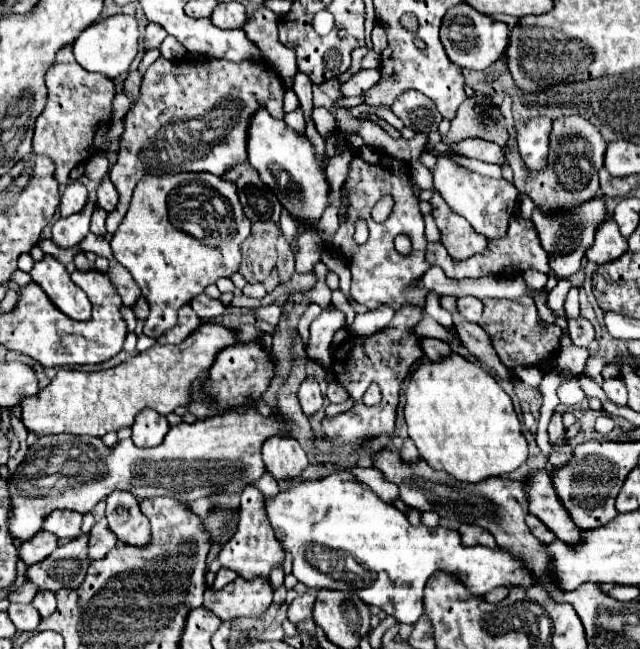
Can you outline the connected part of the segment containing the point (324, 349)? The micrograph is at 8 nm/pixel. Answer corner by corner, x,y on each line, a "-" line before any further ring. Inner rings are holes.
322,310
322,314
310,324
310,342
306,348
306,354
314,360
318,360
322,366
330,366
330,344
334,334
344,328
346,316
342,310

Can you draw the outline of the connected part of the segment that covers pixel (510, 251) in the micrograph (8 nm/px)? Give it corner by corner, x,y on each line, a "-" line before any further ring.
518,216
510,218
506,236
504,238
496,238
496,240
488,240
486,250
480,252
480,254
474,254
474,256
470,256
470,258
466,258
466,260
456,264
440,242
434,242
434,244
430,242
428,248
426,248
426,260
432,266
440,266
444,270
444,274
448,278
454,278
454,280
482,278
482,276
514,276
514,274
522,274
522,272
526,272
530,268
538,270
538,272
544,272
544,274
548,274
548,270
550,270
548,268
548,256
544,254
544,250
540,246
536,228
532,226
532,222
522,220

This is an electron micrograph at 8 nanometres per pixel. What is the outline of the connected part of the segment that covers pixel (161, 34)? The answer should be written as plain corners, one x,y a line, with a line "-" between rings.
150,22
148,28
146,28
146,40
144,40
146,50
150,50
150,48
158,48
166,36
168,36
168,34
166,34
166,30
164,30
162,26
156,26
156,24

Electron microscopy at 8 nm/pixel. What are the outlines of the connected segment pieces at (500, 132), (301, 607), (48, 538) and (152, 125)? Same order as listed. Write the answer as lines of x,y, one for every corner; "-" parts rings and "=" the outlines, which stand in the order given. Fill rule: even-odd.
470,97
460,108
456,118
450,122
448,134
442,138
446,144
456,144
466,138
482,138
490,140
498,146
508,144
508,130
502,124
490,124
480,120
480,106
483,104
481,97
=
304,594
304,596
298,596
290,606
288,606
288,620
292,624
304,620
304,618
312,618
312,606
316,602
316,596
314,594
=
40,532
36,538
32,538
32,542
24,542
20,546
20,558
22,562
28,566
34,566
42,560
46,560
58,546
58,538
50,532
=
158,58
144,74
140,94
132,110
126,114
124,124
126,130
120,138
120,154
116,164
110,168
110,180
118,190
119,201
116,210
108,213
106,230
114,234
121,224
132,199
136,182
144,174
162,176
162,174
180,174
180,172
210,172
222,176
232,166
246,162
246,140
248,140
248,126
256,110
266,108
274,118
282,118
282,98
284,86
280,76
266,64
266,62
228,62
216,60
210,62
196,62
196,58
178,58
166,60

